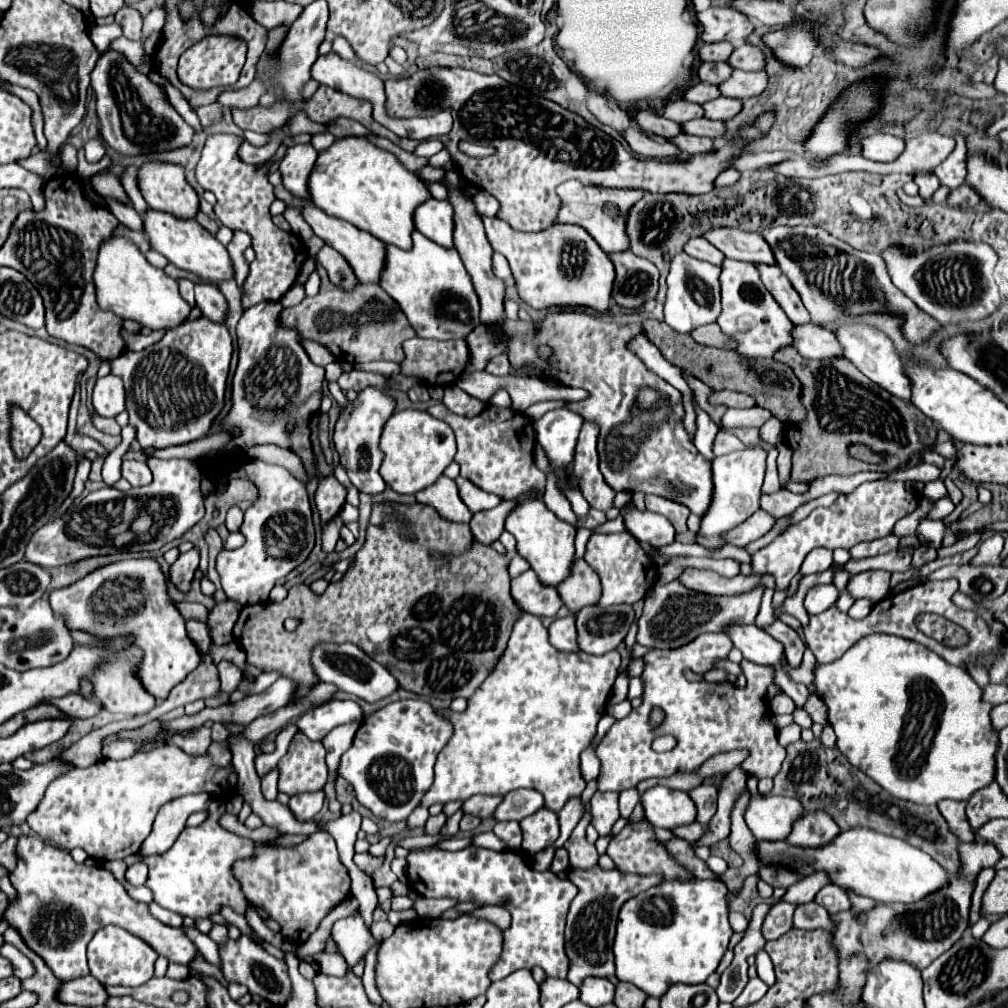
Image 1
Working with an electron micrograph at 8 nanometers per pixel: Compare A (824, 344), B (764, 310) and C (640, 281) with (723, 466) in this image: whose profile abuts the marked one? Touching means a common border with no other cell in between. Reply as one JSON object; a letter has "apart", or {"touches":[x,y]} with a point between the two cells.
{"A":"apart","B":"apart","C":"apart"}

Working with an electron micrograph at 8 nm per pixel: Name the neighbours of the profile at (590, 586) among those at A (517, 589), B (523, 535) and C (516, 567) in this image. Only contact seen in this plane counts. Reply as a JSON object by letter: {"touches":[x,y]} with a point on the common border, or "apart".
{"A":{"touches":[560,595]},"B":{"touches":[567,573]},"C":"apart"}

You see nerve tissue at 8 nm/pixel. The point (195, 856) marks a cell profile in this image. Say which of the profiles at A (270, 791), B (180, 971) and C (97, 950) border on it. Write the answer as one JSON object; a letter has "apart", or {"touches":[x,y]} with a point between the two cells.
{"A":"apart","B":"apart","C":"apart"}

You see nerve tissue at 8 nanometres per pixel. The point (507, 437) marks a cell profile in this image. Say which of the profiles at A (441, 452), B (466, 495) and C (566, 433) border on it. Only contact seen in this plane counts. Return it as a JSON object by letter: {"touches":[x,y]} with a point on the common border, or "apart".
{"A":{"touches":[449,426]},"B":{"touches":[480,487]},"C":{"touches":[534,433]}}

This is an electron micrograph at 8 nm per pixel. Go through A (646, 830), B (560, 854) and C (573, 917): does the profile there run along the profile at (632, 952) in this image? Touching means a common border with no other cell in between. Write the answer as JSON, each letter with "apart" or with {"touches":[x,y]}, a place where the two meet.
{"A":{"touches":[677,877]},"B":"apart","C":{"touches":[617,921]}}

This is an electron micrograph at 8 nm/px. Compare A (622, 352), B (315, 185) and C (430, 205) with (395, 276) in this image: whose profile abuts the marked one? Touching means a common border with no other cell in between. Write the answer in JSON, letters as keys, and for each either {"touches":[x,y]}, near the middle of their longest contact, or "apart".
{"A":{"touches":[472,329]},"B":{"touches":[401,247]},"C":{"touches":[432,240]}}

